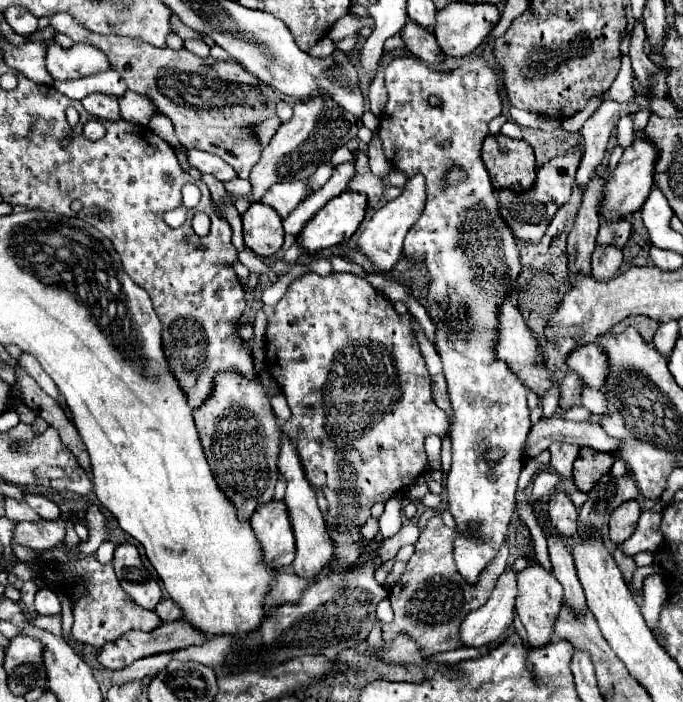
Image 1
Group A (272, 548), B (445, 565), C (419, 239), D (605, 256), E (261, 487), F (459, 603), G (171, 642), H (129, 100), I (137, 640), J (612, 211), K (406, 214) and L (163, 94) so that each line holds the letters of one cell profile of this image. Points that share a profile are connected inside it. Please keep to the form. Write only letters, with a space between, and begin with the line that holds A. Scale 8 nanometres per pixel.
A
B F
C
D
E
G I
H
J
K
L

